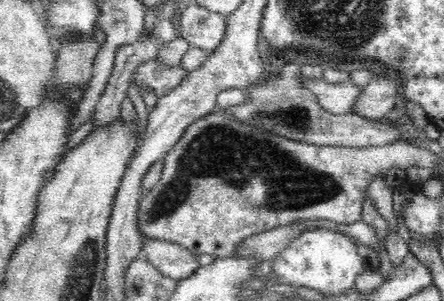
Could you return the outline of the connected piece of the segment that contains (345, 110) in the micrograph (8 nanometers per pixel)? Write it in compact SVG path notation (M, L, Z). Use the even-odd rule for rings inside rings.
M349 77L343 83L329 83L325 78L302 78L302 85L315 94L319 105L325 111L337 116L352 114L353 107L364 89L355 85Z

